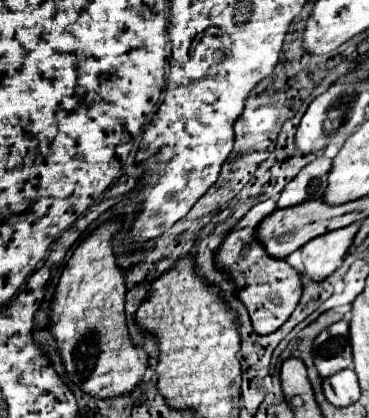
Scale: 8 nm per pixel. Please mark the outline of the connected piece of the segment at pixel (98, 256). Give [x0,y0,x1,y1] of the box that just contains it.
[49,218,149,398]

